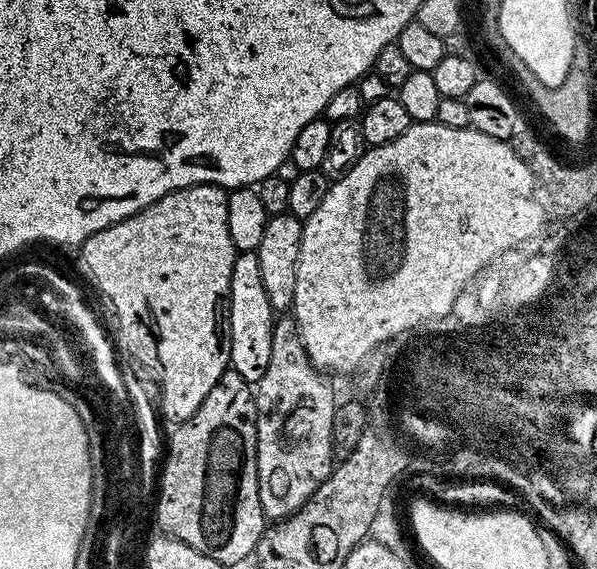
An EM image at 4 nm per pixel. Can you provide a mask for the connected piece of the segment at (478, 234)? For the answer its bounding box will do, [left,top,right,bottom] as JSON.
[292,121,541,375]

